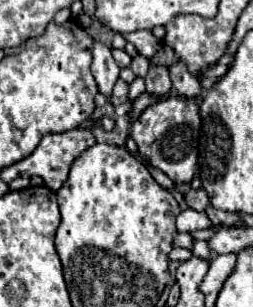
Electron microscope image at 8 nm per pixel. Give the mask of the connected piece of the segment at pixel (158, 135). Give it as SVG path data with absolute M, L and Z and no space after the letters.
M170 95L142 111L142 115L132 123L132 137L138 145L138 153L144 161L162 169L176 185L190 183L196 173L198 161L198 137L200 137L200 95L194 99Z

